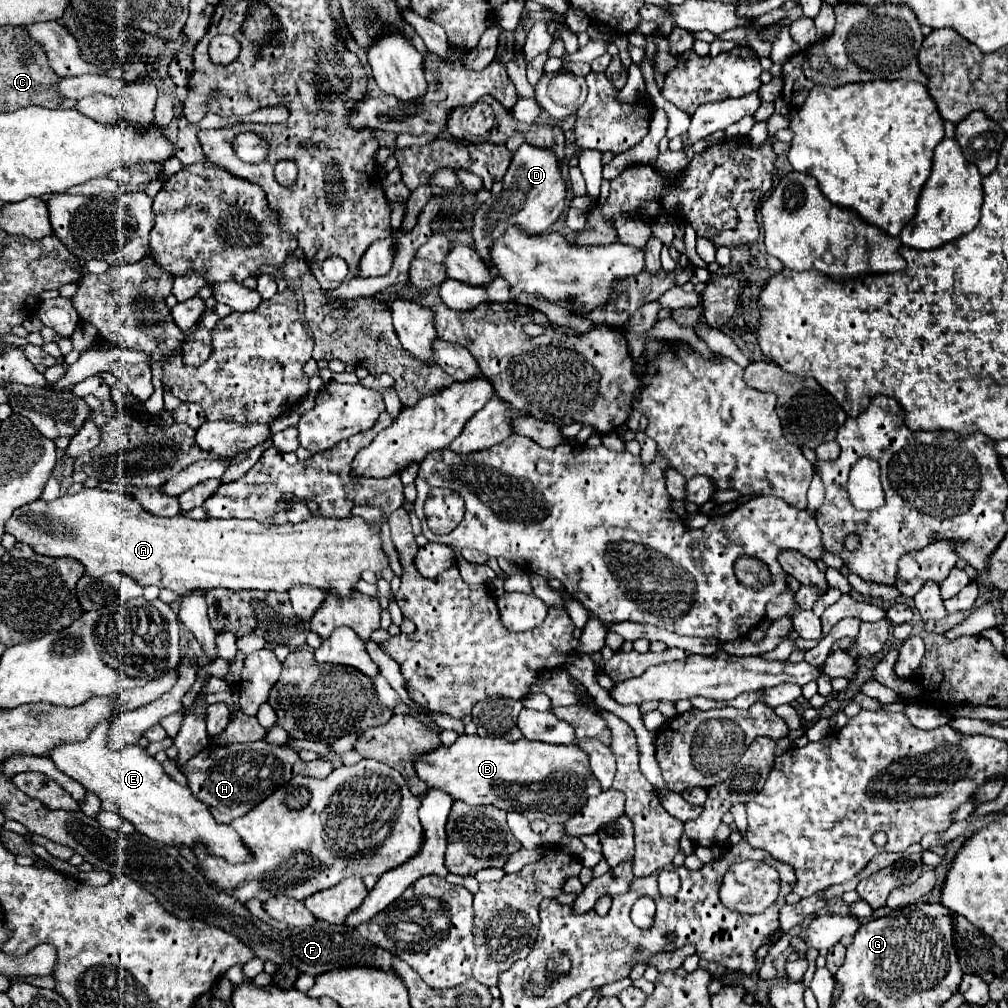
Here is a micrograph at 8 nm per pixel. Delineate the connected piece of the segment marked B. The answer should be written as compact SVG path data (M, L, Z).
M460 735L458 741L450 747L438 747L436 751L420 757L416 761L418 777L428 783L430 787L438 787L450 793L454 799L460 799L468 805L496 805L504 811L518 811L526 819L542 819L548 825L564 823L574 813L578 813L578 801L586 801L592 795L598 795L602 789L598 779L590 771L590 763L586 753L578 751L576 743L570 745L550 745L542 741L520 739L508 743L506 739L492 739L492 737L478 737L478 735Z

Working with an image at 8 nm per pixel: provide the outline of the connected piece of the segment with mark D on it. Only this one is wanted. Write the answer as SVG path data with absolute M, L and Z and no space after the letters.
M522 143L514 153L502 183L504 183L504 191L498 197L482 203L482 207L474 215L472 237L476 251L480 253L486 265L490 265L490 253L488 253L490 245L504 235L506 227L520 225L528 233L544 233L566 209L568 187L562 179L558 157L552 149L536 149L534 145Z

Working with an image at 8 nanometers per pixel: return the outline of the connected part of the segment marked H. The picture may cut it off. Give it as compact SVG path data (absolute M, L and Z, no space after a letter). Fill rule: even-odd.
M252 741L252 743L234 743L234 745L210 745L204 751L200 751L198 755L194 755L184 767L182 773L188 779L188 787L192 789L194 797L198 801L202 801L210 813L214 815L214 819L218 823L232 823L236 817L242 817L244 813L248 813L252 807L256 807L260 801L264 801L266 797L270 797L280 785L284 785L286 781L290 781L290 777L296 775L306 775L306 777L328 777L332 771L332 763L326 759L316 759L316 761L302 761L298 757L298 753L294 753L288 747L280 747L280 745L270 745L266 741Z

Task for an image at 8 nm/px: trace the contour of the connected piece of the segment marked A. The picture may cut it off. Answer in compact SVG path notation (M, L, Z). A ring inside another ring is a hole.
M82 489L76 495L64 495L54 501L38 499L28 503L22 509L16 509L12 519L6 521L6 533L30 545L40 555L72 557L80 561L90 577L120 571L132 575L142 587L154 585L160 589L170 589L178 597L190 595L192 591L202 591L206 595L216 587L230 591L290 591L294 585L310 585L332 595L350 597L364 569L382 573L386 567L390 567L388 553L382 549L380 527L364 521L362 517L332 519L314 515L302 523L284 525L262 525L254 519L194 521L186 515L156 517L146 513L132 497L122 497L100 489Z

